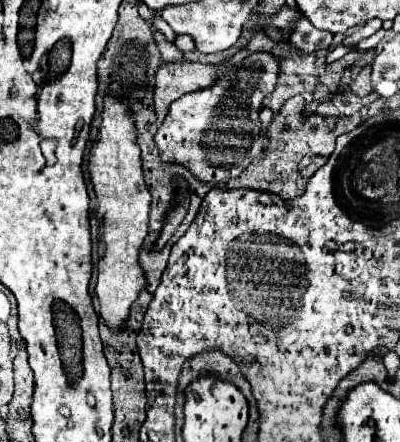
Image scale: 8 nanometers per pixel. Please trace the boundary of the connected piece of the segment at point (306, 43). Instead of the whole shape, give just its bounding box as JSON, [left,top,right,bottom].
[289,16,333,54]

